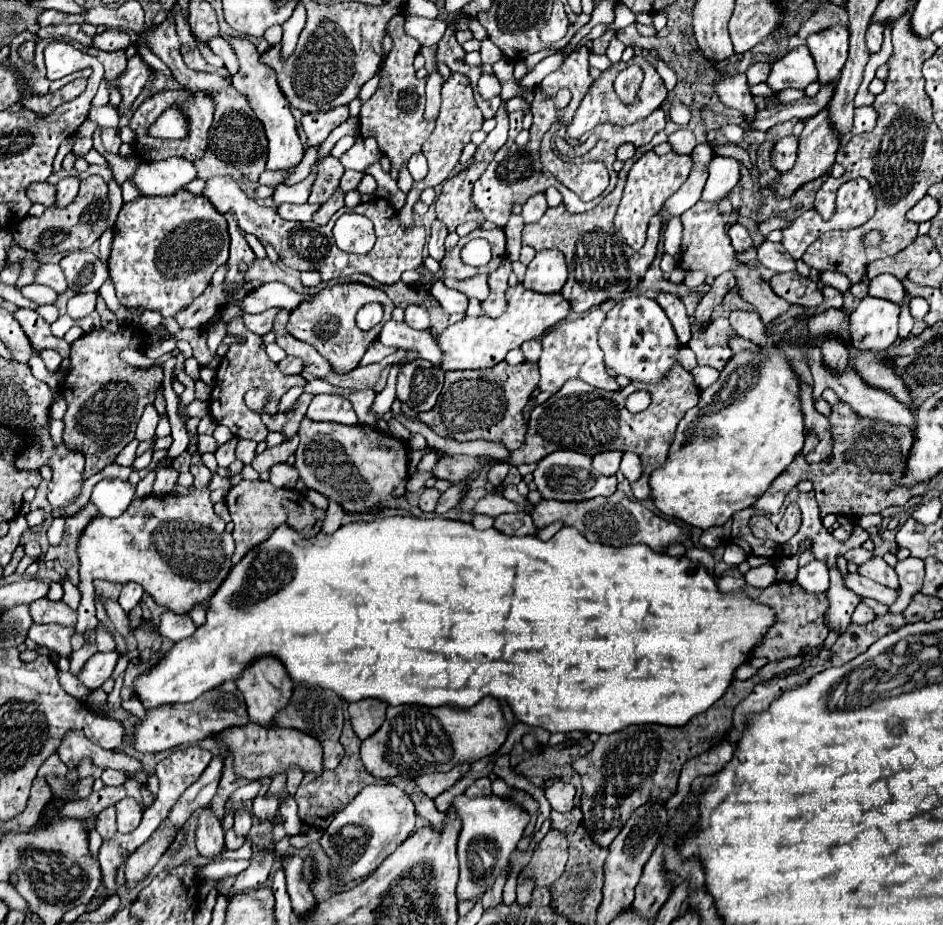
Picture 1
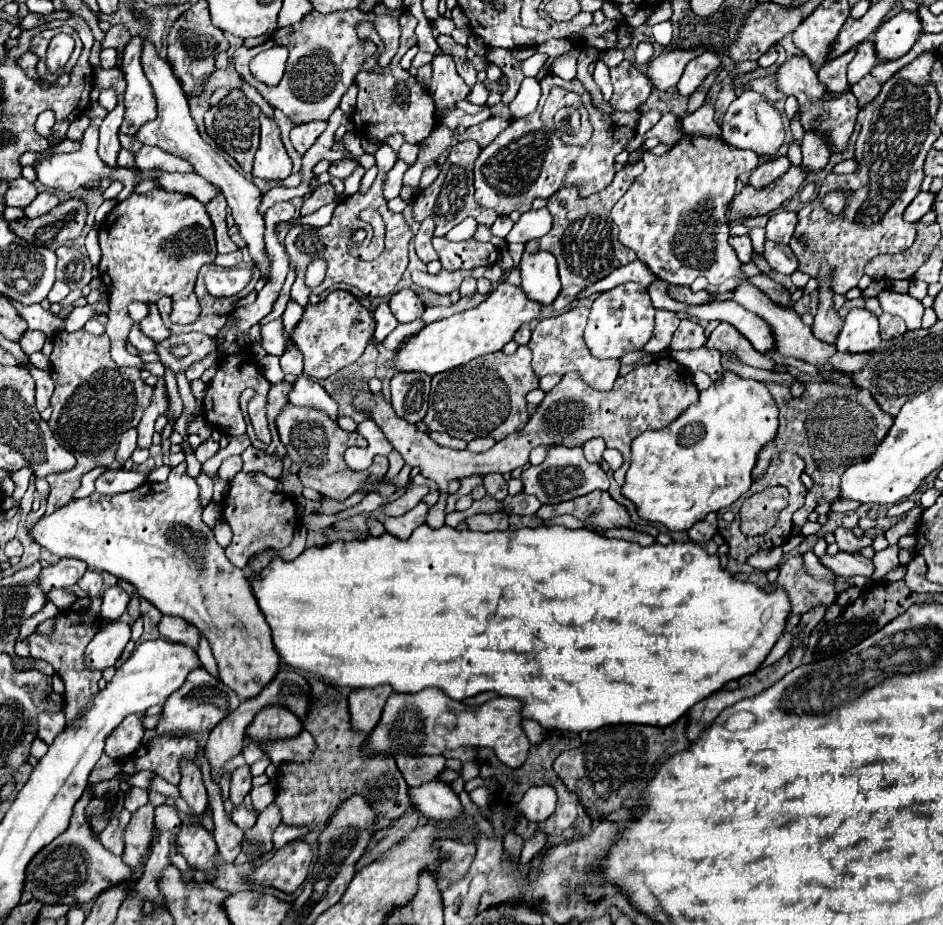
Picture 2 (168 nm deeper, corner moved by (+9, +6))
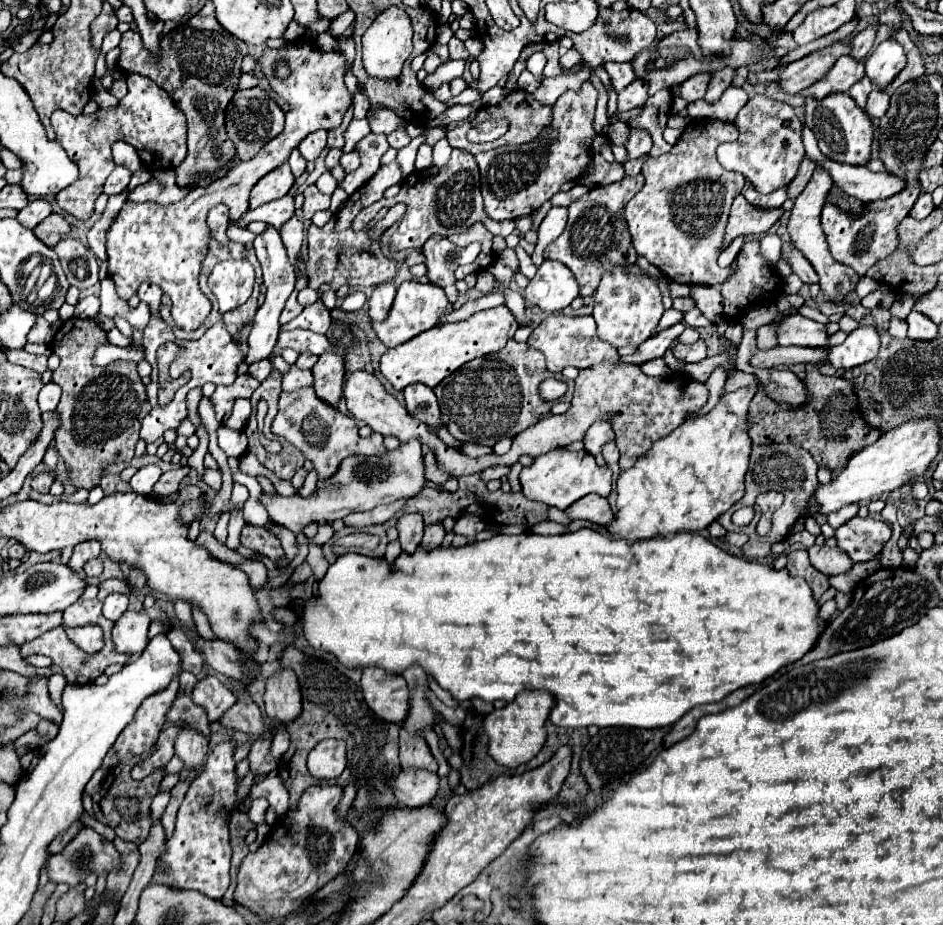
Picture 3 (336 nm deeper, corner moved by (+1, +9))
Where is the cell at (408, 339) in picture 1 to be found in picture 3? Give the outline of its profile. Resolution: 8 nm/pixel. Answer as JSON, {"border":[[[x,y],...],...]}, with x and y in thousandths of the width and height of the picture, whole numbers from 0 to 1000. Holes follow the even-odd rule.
{"border":[[[408,305],[408,309],[398,309],[396,318],[391,320],[391,342],[393,346],[406,346],[413,339],[413,333],[419,322],[419,309]]]}

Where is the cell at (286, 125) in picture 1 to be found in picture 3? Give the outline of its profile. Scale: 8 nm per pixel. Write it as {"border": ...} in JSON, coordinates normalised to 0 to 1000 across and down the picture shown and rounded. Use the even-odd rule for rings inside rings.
{"border":[[[300,177],[296,182],[292,182],[290,186],[281,188],[281,192],[277,192],[268,205],[266,205],[266,216],[264,216],[264,227],[281,221],[281,218],[287,218],[287,216],[294,216],[298,212],[302,212],[309,201],[313,199],[313,192],[309,188],[309,182],[306,177]]]}

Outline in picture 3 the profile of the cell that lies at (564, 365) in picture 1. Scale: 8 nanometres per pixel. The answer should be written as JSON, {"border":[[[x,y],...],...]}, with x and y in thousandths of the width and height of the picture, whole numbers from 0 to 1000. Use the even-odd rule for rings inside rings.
{"border":[[[580,342],[561,363],[561,374],[574,378],[580,387],[580,400],[582,402],[595,402],[599,396],[610,398],[625,398],[633,391],[656,391],[656,381],[652,374],[646,374],[633,365],[631,359],[631,346],[629,342]]]}

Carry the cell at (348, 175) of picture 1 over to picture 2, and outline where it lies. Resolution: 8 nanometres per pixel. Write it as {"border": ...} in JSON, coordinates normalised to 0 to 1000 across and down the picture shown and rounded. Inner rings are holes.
{"border":[[[376,172],[357,174],[357,176],[353,176],[353,178],[351,178],[351,183],[349,183],[349,189],[351,189],[351,191],[366,194],[366,191],[370,191],[370,189],[374,187],[374,183],[379,183],[376,178],[379,178],[379,174],[376,174]]]}

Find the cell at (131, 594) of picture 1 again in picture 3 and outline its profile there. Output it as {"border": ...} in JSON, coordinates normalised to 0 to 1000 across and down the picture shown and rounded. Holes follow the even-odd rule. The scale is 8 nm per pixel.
{"border":[[[124,640],[116,642],[109,651],[109,666],[122,672],[135,659],[135,653],[137,653],[137,646],[133,642],[124,642]]]}

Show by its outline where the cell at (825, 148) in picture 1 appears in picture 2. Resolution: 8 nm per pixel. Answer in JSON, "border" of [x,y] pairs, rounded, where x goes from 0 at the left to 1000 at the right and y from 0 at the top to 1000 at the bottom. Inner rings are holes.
{"border":[[[839,178],[832,189],[828,189],[824,196],[811,200],[811,204],[799,204],[796,200],[790,200],[784,211],[779,211],[775,222],[775,235],[801,235],[811,232],[828,224],[830,217],[841,213],[849,198],[854,196],[856,187],[849,183],[849,178]]]}

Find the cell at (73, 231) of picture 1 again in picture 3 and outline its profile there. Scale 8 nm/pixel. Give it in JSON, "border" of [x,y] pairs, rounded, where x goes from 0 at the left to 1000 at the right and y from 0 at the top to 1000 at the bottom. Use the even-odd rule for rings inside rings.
{"border":[[[54,231],[50,234],[37,249],[35,253],[46,262],[50,264],[52,268],[56,268],[71,251],[73,251],[73,242],[69,240],[69,236],[65,236],[65,231]]]}

